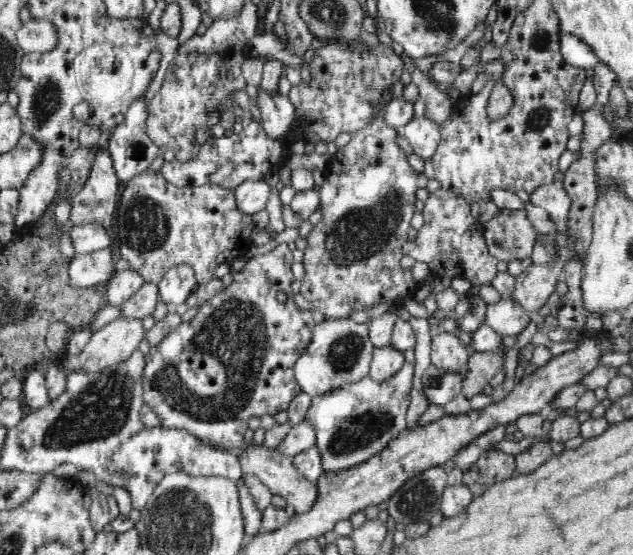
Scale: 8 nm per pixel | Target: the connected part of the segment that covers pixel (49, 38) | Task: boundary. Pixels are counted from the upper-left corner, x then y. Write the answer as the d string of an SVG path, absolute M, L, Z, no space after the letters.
M31 19L23 23L16 33L16 45L25 53L51 50L56 40L55 29L49 21Z

